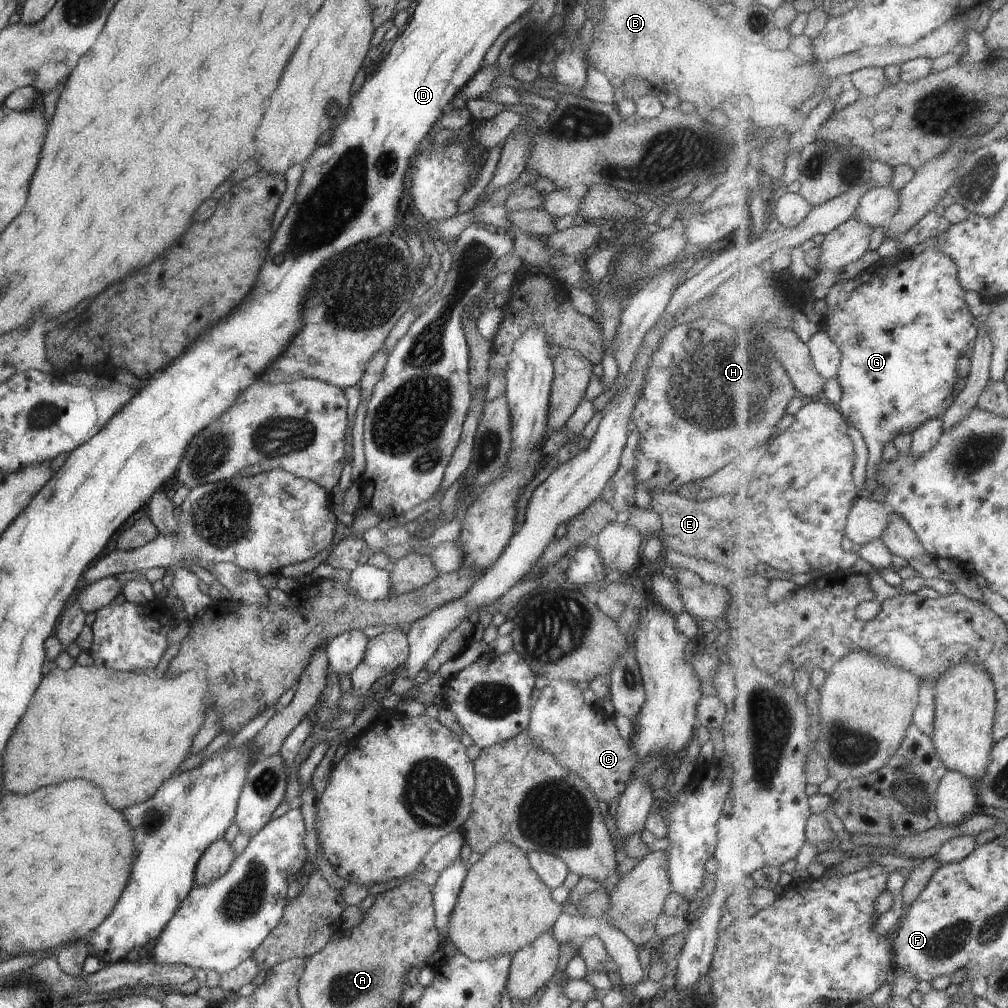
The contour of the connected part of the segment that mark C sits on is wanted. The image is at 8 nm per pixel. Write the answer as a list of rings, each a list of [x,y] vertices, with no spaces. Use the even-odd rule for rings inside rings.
[[[552,679],[549,681],[549,684],[541,688],[537,700],[531,702],[531,711],[526,730],[529,734],[531,734],[529,738],[533,738],[533,742],[535,742],[541,750],[547,750],[548,752],[551,752],[555,758],[557,758],[557,764],[561,764],[563,768],[567,768],[567,770],[571,770],[571,772],[575,770],[575,772],[577,772],[577,774],[579,774],[581,778],[587,782],[587,786],[591,788],[591,792],[595,794],[595,798],[602,800],[605,803],[603,808],[613,810],[614,806],[617,805],[620,795],[624,792],[626,784],[630,780],[630,776],[632,775],[633,769],[637,766],[637,762],[635,760],[635,752],[629,748],[628,739],[623,739],[619,736],[612,716],[607,716],[597,705],[587,706],[587,704],[583,701],[582,691],[579,690],[576,683],[567,680]]]

